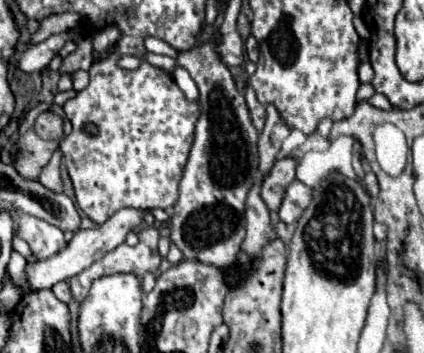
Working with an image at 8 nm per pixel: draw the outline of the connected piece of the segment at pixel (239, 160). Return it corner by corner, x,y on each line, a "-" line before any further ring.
212,43
194,47
190,51
180,51
176,63
190,73
200,89
200,119
196,123
194,145
184,169
184,177
180,181
180,197
172,207
170,239
184,253
186,259
198,259
222,269
236,261
236,253
240,251
244,239
244,201
250,187
254,185
254,175
258,173
258,131
252,125
244,95
236,91
234,79
228,67
214,53

